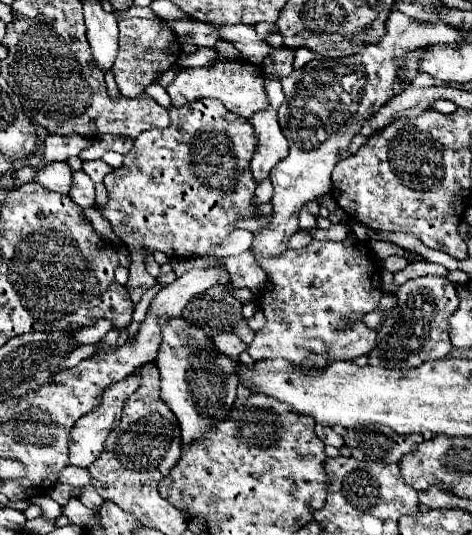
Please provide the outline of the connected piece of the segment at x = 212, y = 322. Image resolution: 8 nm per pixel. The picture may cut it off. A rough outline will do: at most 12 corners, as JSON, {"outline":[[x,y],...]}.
{"outline":[[213,286],[193,298],[179,320],[207,336],[233,332],[241,302]]}

